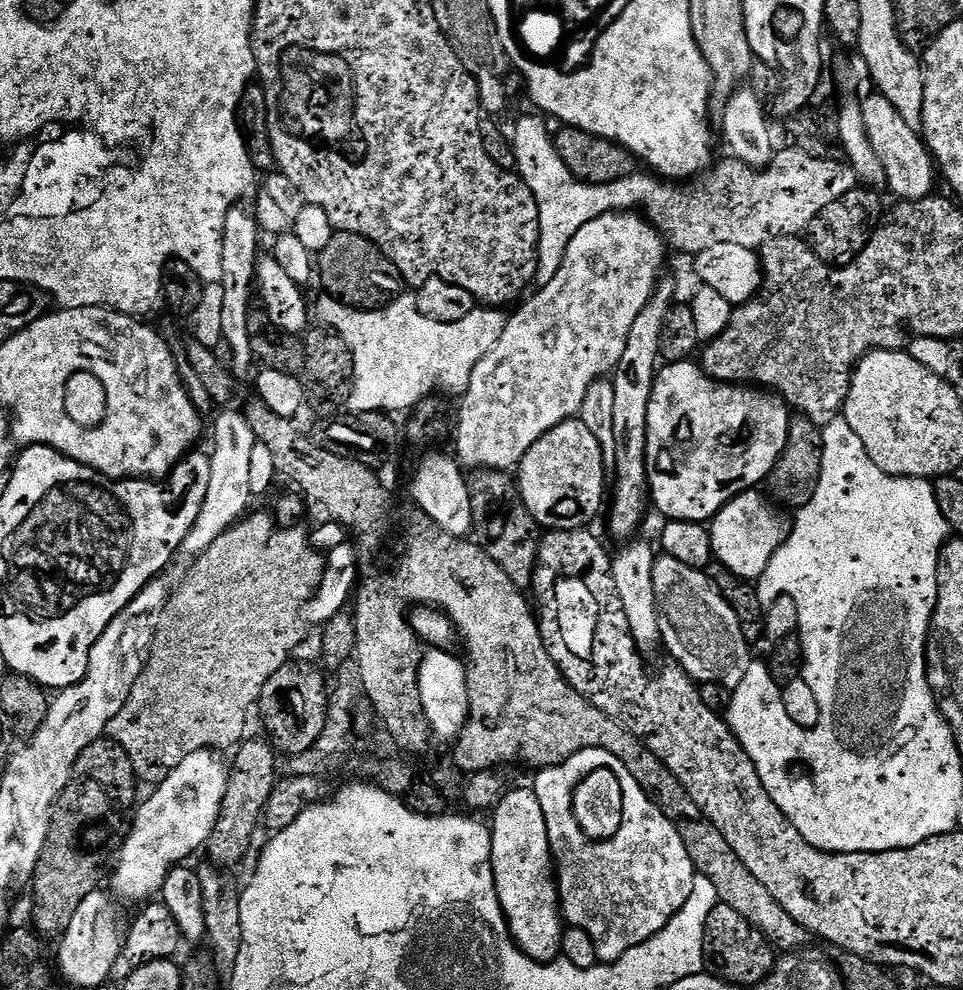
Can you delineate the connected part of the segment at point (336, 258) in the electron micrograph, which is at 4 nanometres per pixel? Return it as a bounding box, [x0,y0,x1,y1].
[318,230,402,311]

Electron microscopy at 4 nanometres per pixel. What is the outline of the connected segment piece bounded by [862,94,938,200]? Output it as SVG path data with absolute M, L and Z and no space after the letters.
M872 94L863 101L864 125L870 138L870 146L874 146L874 154L882 160L884 173L888 179L887 191L892 191L900 200L921 200L933 195L938 180L938 168L934 157L929 152L922 139L921 133L915 128L906 126L902 114L886 102L886 98L879 94Z

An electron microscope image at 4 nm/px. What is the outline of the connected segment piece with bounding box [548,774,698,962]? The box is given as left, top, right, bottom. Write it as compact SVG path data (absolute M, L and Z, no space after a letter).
M634 774L620 776L620 784L624 784L624 788L620 788L620 792L612 792L612 796L604 796L604 792L600 792L600 796L596 796L596 804L600 804L600 808L604 808L604 812L616 812L616 820L608 820L608 824L604 824L602 829L604 836L592 836L592 832L584 832L584 824L576 824L576 832L552 832L548 837L552 847L554 875L560 890L563 919L571 927L581 928L593 939L594 950L597 951L597 958L600 962L620 960L622 954L626 954L626 950L646 942L651 936L662 931L670 922L670 918L674 918L674 914L678 914L678 910L682 910L682 906L690 898L690 894L694 890L694 878L698 874L694 862L690 862L690 854L686 854L686 846L682 846L682 838L678 838L678 830L674 830L670 818L666 818L666 814L662 814L662 810L642 790L642 786L638 786L638 782L634 782Z

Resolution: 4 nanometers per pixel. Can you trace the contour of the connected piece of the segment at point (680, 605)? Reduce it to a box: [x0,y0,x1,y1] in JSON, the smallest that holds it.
[653,554,754,690]

